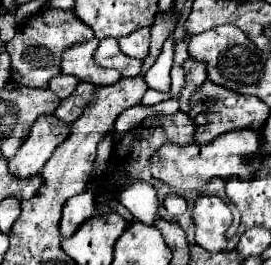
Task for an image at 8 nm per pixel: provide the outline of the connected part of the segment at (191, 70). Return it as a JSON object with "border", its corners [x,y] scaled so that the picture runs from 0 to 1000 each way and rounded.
{"border":[[[708,223],[675,234],[675,249],[690,264],[690,294],[683,294],[683,325],[661,362],[661,385],[668,385],[668,415],[690,423],[697,392],[705,392],[705,362],[727,347],[727,325],[742,325],[742,309],[764,302],[764,272],[742,234],[712,234]]]}

